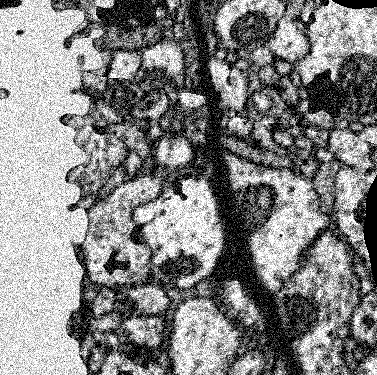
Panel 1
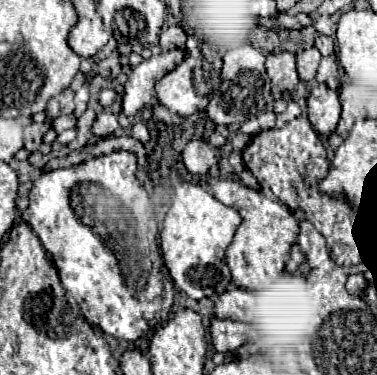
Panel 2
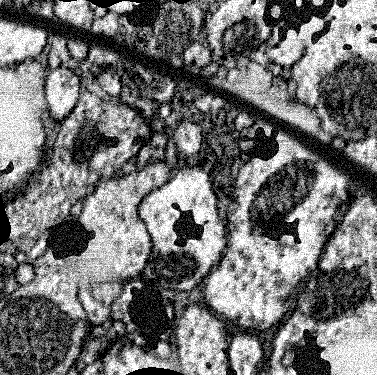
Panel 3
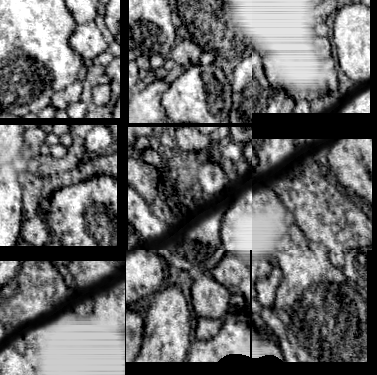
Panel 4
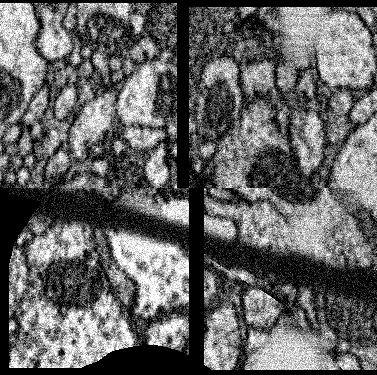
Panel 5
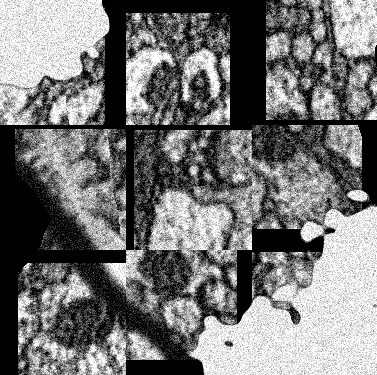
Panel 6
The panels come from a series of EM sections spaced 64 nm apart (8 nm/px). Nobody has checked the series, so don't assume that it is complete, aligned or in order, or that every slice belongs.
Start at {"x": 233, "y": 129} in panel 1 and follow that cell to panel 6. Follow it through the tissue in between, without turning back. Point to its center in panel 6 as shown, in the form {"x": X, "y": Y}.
{"x": 85, "y": 169}

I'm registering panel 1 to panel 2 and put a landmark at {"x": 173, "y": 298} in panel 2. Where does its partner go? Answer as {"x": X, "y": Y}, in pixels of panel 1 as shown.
{"x": 212, "y": 290}

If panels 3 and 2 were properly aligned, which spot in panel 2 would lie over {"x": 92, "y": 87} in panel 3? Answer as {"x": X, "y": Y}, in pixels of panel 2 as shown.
{"x": 293, "y": 110}

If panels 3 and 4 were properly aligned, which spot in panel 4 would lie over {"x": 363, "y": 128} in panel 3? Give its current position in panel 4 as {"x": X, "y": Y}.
{"x": 3, "y": 107}

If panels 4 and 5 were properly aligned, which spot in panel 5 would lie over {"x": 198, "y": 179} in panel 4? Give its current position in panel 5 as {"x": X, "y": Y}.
{"x": 145, "y": 178}

